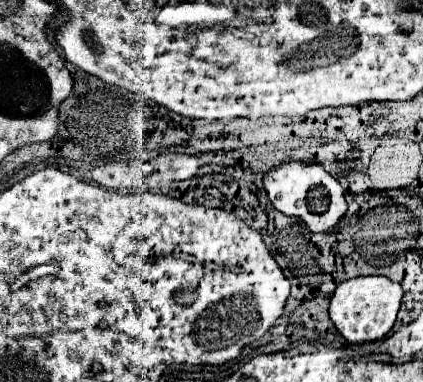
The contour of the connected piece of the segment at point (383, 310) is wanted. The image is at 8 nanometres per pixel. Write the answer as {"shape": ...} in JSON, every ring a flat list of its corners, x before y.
{"shape":[[369,275,369,277,355,277,339,283,335,293,331,295,331,307,329,315,339,333,349,343,365,343,375,341,387,335,395,323,399,305,401,305,403,289,399,283,393,283,391,279,383,275]]}

